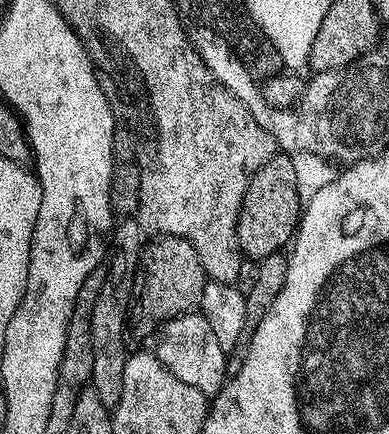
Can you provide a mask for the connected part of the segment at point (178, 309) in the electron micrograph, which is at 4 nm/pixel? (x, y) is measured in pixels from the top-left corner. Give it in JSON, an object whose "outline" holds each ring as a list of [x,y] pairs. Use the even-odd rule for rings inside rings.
{"outline":[[[161,236],[149,239],[143,245],[140,263],[136,268],[136,284],[133,286],[131,311],[128,313],[127,339],[132,342],[144,340],[175,316],[197,311],[202,302],[205,283],[202,262],[198,262],[198,250],[194,250],[186,238]]]}

